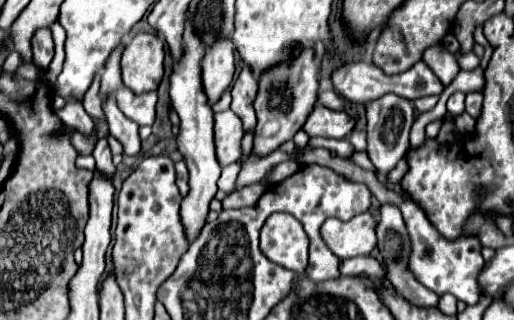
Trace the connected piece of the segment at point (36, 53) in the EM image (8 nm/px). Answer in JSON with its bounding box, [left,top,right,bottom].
[31,28,53,70]

